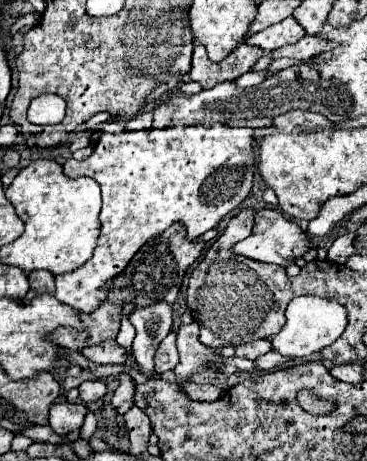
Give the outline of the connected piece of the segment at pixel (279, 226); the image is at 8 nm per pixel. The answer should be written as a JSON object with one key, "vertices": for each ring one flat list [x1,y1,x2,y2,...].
{"vertices":[[266,207,262,211,256,213,256,223,254,223,254,229,252,229,252,235,246,237,244,241,236,243,234,245,234,253,240,253,248,259,254,259,254,261,262,261,262,263,278,263,282,267,294,263,298,257,302,257,306,251,308,251,308,237,306,233,294,223,294,221,288,221,282,217,282,213,278,209,272,209,272,207]]}

